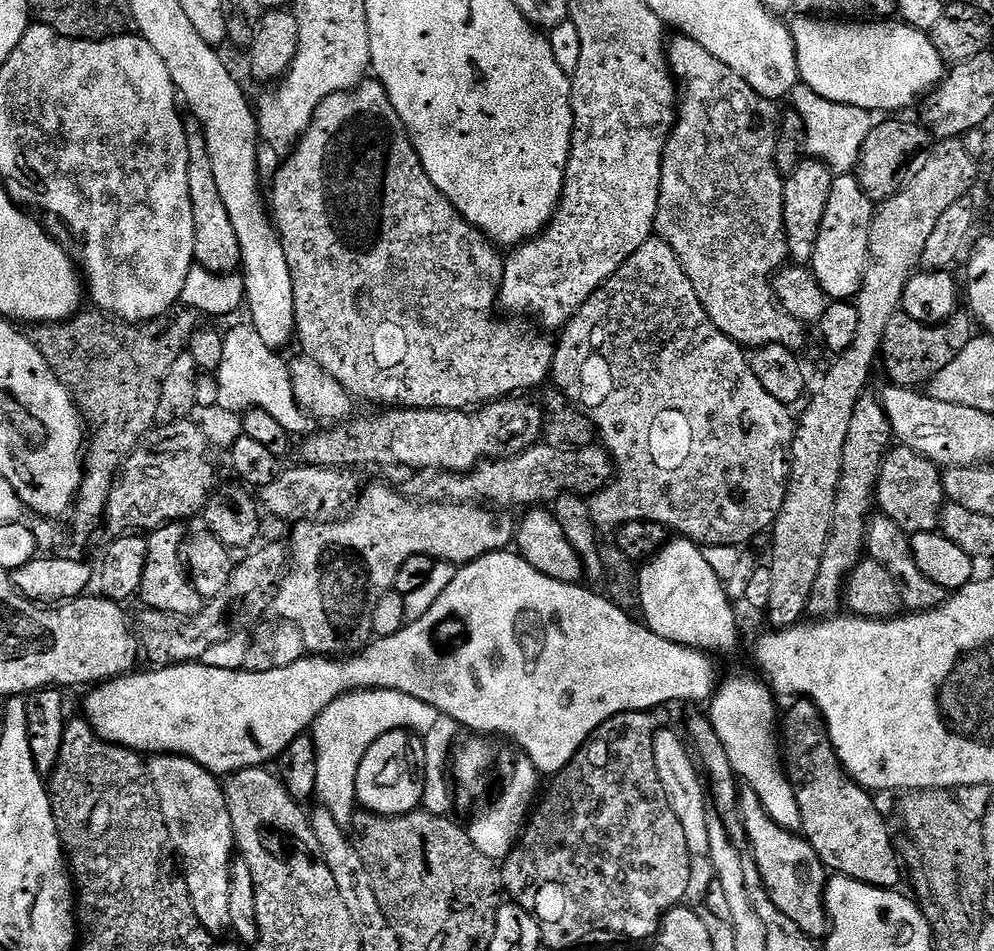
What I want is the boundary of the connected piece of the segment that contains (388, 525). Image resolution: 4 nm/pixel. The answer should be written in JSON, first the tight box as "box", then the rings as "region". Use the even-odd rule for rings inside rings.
{"box":[274,484,517,658],"region":[[[372,484],[367,488],[368,485],[359,493],[354,507],[343,518],[337,519],[335,522],[300,522],[293,527],[296,529],[292,532],[292,544],[290,543],[290,563],[284,579],[280,581],[274,592],[274,612],[281,616],[279,619],[283,623],[293,624],[301,631],[305,649],[314,656],[343,658],[349,654],[362,652],[368,647],[373,639],[374,606],[378,606],[378,598],[382,598],[382,594],[393,591],[395,575],[398,574],[398,570],[401,569],[402,564],[408,558],[414,555],[428,555],[436,562],[444,561],[455,566],[463,566],[482,558],[488,552],[505,551],[516,538],[517,521],[511,520],[508,517],[511,515],[507,511],[479,504],[445,504],[443,502],[423,502],[424,504],[419,504],[416,500],[407,500],[406,497],[399,496],[394,489],[387,488],[384,484]]]}

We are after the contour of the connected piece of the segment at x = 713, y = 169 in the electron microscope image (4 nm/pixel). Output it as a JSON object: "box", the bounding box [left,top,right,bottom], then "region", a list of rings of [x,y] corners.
{"box":[655,34,805,350],"region":[[[679,34],[673,35],[667,41],[666,55],[668,58],[668,67],[672,69],[673,77],[678,81],[682,89],[682,103],[678,108],[676,126],[668,136],[668,145],[664,148],[664,157],[662,158],[662,186],[660,187],[660,197],[658,198],[658,214],[656,215],[655,235],[659,239],[666,241],[670,250],[678,258],[682,270],[686,270],[686,278],[690,278],[690,286],[694,286],[694,294],[698,294],[698,302],[706,310],[710,322],[722,330],[722,334],[729,336],[734,343],[743,346],[745,349],[765,348],[768,344],[781,344],[793,350],[800,350],[804,344],[805,325],[799,320],[794,319],[790,313],[784,311],[772,290],[774,277],[780,269],[785,267],[789,259],[788,243],[786,242],[786,230],[784,229],[784,181],[785,177],[781,176],[778,166],[776,165],[776,136],[780,132],[780,122],[782,112],[773,101],[762,98],[747,84],[730,70],[710,50],[698,46],[688,36]]]}

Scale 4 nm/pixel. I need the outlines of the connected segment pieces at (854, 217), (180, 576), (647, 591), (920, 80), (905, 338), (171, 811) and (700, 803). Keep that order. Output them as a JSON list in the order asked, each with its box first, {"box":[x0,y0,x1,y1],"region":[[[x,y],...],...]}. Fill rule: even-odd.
[{"box":[810,174,874,301],"region":[[[840,174],[833,179],[830,202],[826,202],[822,230],[818,230],[818,246],[814,246],[810,265],[829,301],[851,301],[860,292],[868,265],[873,211],[874,201],[864,193],[855,175]]]},{"box":[138,522,206,616],"region":[[[180,522],[163,524],[160,528],[151,529],[147,537],[146,570],[142,574],[142,586],[138,593],[138,600],[144,603],[145,609],[182,612],[189,616],[198,614],[204,609],[206,600],[192,585],[189,576],[189,565],[185,552],[189,546],[190,533],[188,534],[184,527],[185,525]]]},{"box":[638,539,738,654],"region":[[[669,539],[668,543],[639,569],[638,608],[639,611],[644,611],[642,620],[651,632],[675,644],[717,654],[716,652],[734,649],[738,642],[738,622],[733,610],[735,607],[726,593],[725,583],[709,566],[701,545],[693,544],[691,540]]]},{"box":[790,15,946,114],"region":[[[797,15],[795,19],[790,27],[798,58],[799,83],[810,86],[810,90],[822,94],[822,98],[830,98],[830,102],[858,106],[873,114],[900,114],[915,100],[923,101],[946,75],[946,62],[938,54],[931,35],[914,30],[909,24],[841,22],[836,18],[817,18],[815,15]]]},{"box":[882,310,974,389],"region":[[[957,310],[949,320],[934,325],[914,322],[914,318],[903,314],[890,318],[882,349],[882,368],[884,364],[892,379],[889,381],[897,388],[919,389],[927,385],[938,374],[938,370],[946,370],[946,366],[950,366],[950,362],[962,354],[966,342],[970,342],[974,335],[972,324],[974,328],[973,317],[964,310]]]},{"box":[148,754,237,933],"region":[[[158,754],[148,765],[172,847],[182,861],[182,875],[188,887],[190,902],[194,906],[194,914],[209,933],[228,932],[232,927],[230,890],[237,847],[221,781],[185,756]]]},{"box":[654,728,710,858],"region":[[[662,728],[656,733],[654,750],[655,769],[658,770],[659,781],[662,782],[663,790],[666,791],[671,810],[678,817],[686,837],[687,849],[694,858],[707,857],[710,850],[710,830],[708,829],[708,818],[710,806],[706,801],[706,788],[702,783],[697,765],[681,738],[672,730]]]}]

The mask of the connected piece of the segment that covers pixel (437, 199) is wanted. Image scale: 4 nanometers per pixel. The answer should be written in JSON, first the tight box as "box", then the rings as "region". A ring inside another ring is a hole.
{"box":[270,78,556,410],"region":[[[365,78],[356,85],[355,88],[339,92],[338,94],[330,94],[330,98],[326,98],[318,106],[318,110],[314,114],[314,118],[310,122],[310,126],[301,136],[300,141],[296,144],[295,149],[287,153],[284,165],[276,172],[276,177],[272,180],[272,200],[270,196],[270,216],[276,226],[276,231],[280,233],[280,241],[282,242],[282,250],[286,254],[286,262],[290,266],[290,278],[294,282],[294,314],[296,315],[296,334],[298,344],[304,347],[303,355],[307,359],[318,362],[318,366],[322,366],[322,370],[326,370],[326,374],[330,374],[330,378],[337,380],[352,397],[357,401],[369,400],[372,404],[384,404],[380,406],[407,406],[409,408],[443,408],[445,410],[468,410],[473,407],[472,400],[480,400],[476,402],[491,402],[501,398],[511,397],[513,394],[524,394],[527,388],[536,388],[545,379],[546,381],[552,375],[552,360],[556,357],[556,344],[551,335],[545,334],[539,327],[533,326],[524,318],[504,318],[508,320],[495,320],[492,317],[492,307],[495,309],[498,304],[500,295],[500,283],[504,277],[505,257],[502,255],[501,249],[493,244],[483,232],[480,232],[470,222],[466,222],[462,218],[462,214],[458,214],[458,210],[450,201],[442,194],[442,190],[438,190],[438,186],[434,186],[434,182],[430,182],[430,174],[426,174],[426,170],[422,166],[422,162],[418,158],[418,154],[412,145],[412,139],[408,136],[404,124],[398,118],[398,114],[394,110],[394,106],[390,102],[390,98],[386,94],[386,90],[381,86],[379,80],[375,78]]]}

